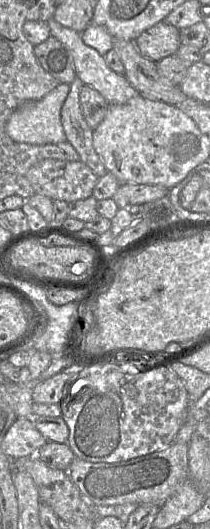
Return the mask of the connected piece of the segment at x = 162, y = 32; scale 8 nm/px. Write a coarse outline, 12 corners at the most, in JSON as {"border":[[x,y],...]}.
{"border":[[165,20],[134,41],[154,62],[175,55],[180,31]]}

